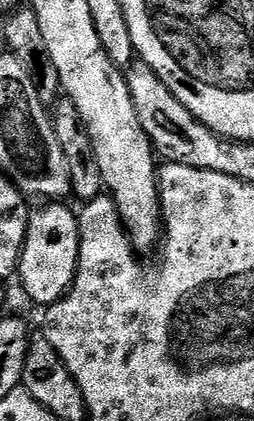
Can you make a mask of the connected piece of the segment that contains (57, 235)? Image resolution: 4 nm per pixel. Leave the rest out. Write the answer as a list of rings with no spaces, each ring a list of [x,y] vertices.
[[[44,203],[41,209],[33,208],[28,218],[26,243],[22,247],[18,282],[24,293],[39,307],[58,303],[68,294],[74,283],[80,254],[80,219],[64,203]]]

